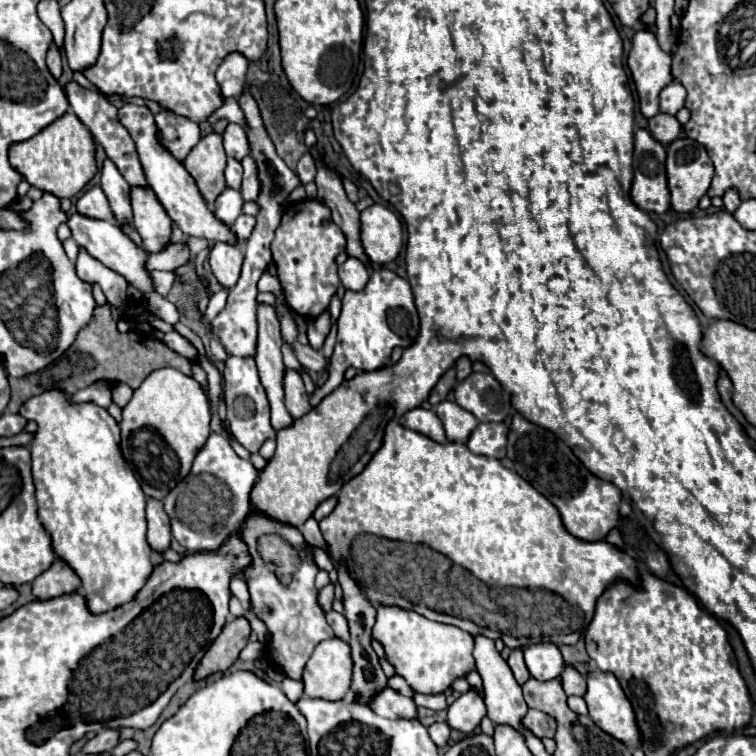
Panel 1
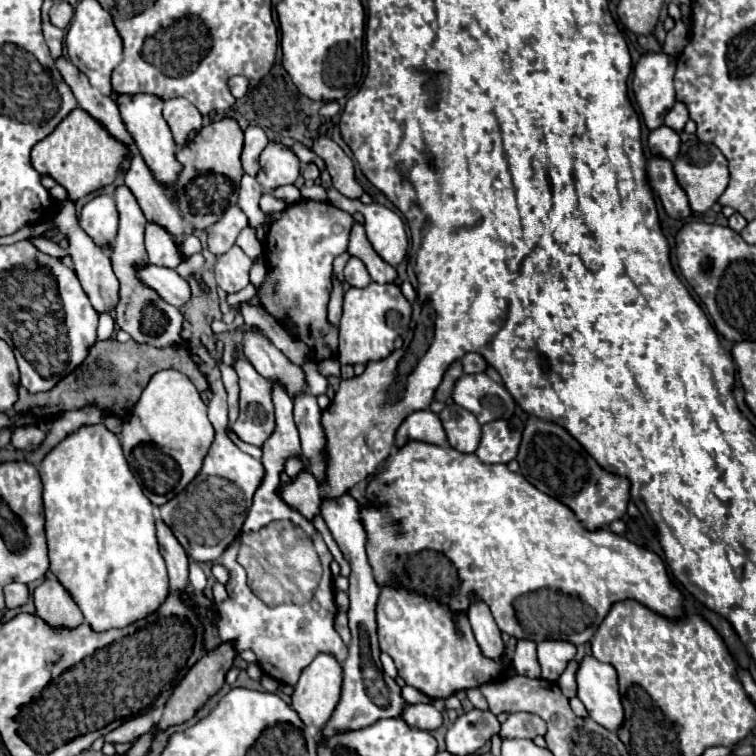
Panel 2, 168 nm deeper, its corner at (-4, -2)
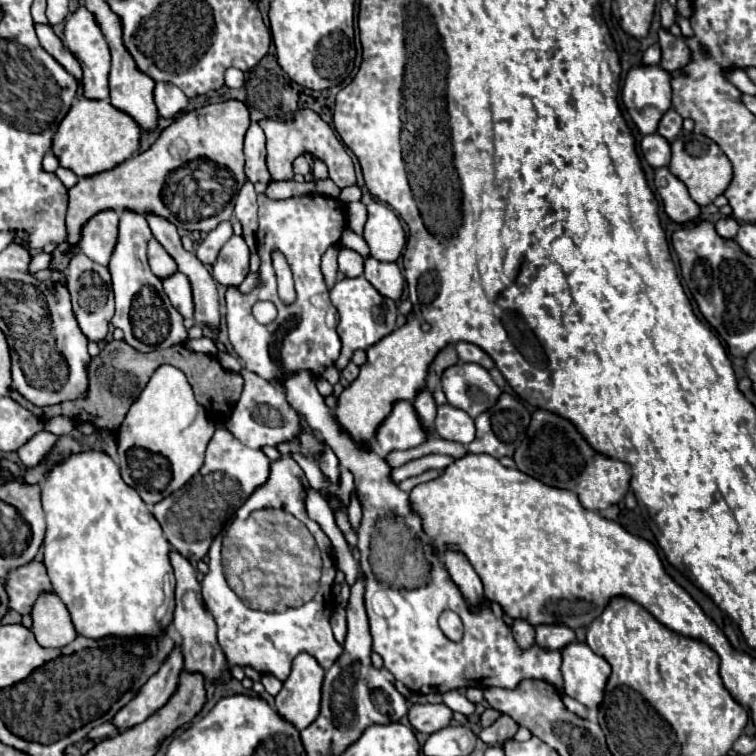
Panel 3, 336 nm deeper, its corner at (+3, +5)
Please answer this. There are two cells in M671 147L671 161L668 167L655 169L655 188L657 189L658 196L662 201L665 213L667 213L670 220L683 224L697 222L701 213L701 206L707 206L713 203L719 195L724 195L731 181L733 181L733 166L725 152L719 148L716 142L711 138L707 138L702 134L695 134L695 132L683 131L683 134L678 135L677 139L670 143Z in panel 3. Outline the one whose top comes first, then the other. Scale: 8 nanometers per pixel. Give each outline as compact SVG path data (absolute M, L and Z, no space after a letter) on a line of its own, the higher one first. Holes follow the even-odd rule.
M683 131L681 136L678 135L677 139L670 143L670 147L672 156L669 170L687 186L689 195L699 207L707 206L719 195L724 195L733 181L733 166L716 142L702 134Z
M669 167L655 169L654 172L654 185L670 220L685 226L697 222L701 207L689 195L687 186L670 172Z

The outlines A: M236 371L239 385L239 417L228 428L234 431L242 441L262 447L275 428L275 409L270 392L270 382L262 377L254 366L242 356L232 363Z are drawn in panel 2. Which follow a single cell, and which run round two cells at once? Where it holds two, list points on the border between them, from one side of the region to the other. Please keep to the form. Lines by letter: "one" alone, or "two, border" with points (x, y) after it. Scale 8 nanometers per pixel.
A: one

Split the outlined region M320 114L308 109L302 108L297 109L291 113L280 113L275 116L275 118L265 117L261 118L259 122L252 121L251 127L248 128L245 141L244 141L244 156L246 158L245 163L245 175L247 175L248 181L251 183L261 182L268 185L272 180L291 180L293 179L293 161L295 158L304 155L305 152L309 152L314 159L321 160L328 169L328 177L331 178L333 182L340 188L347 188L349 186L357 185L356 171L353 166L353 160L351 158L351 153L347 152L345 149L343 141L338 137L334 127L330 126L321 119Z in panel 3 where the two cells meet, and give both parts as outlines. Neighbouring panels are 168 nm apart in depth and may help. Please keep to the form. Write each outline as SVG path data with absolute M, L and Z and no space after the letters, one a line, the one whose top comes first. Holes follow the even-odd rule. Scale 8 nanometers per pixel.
M302 108L291 113L277 114L275 118L265 117L259 120L259 126L266 137L266 162L272 180L293 179L293 161L305 152L309 152L314 159L321 160L327 165L328 177L340 189L357 185L351 153L345 149L346 146L334 131L334 127L332 128L319 115L311 109Z
M252 121L244 141L245 175L251 183L261 182L268 185L272 182L267 166L266 137L259 123Z

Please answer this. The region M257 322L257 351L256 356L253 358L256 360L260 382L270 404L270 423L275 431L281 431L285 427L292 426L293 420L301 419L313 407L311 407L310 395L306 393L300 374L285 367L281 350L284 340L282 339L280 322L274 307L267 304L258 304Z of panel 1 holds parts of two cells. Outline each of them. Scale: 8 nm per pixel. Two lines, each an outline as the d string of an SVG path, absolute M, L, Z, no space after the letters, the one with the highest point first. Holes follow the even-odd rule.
M258 304L257 322L257 351L256 356L253 358L256 360L260 382L262 387L264 387L266 398L268 398L268 403L270 404L270 423L275 431L281 431L281 429L293 425L293 418L290 413L288 413L284 402L285 392L283 379L286 367L281 350L284 340L282 339L280 322L274 307L267 304Z
M286 368L283 382L285 407L293 420L301 419L303 415L313 409L310 404L310 395L306 393L302 377L298 372Z

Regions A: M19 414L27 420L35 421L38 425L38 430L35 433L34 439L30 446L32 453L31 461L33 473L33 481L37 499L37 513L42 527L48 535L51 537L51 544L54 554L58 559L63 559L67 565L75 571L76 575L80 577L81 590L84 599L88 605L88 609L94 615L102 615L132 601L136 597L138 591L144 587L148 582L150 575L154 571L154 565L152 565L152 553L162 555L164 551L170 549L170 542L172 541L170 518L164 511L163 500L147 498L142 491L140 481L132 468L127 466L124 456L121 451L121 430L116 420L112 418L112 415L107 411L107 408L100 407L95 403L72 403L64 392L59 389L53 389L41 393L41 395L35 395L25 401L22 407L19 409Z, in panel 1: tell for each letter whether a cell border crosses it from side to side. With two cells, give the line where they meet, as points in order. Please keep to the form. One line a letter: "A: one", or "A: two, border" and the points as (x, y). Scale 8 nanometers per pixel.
A: two, border (147, 498), (144, 507), (146, 540), (153, 551)

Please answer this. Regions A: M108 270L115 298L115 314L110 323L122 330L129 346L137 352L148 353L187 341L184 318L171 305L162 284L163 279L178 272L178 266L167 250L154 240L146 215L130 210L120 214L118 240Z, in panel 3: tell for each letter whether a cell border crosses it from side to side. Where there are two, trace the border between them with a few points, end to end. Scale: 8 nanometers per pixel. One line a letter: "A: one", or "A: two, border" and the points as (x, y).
A: two, border (153, 239), (147, 244), (147, 262), (151, 271), (161, 281)

